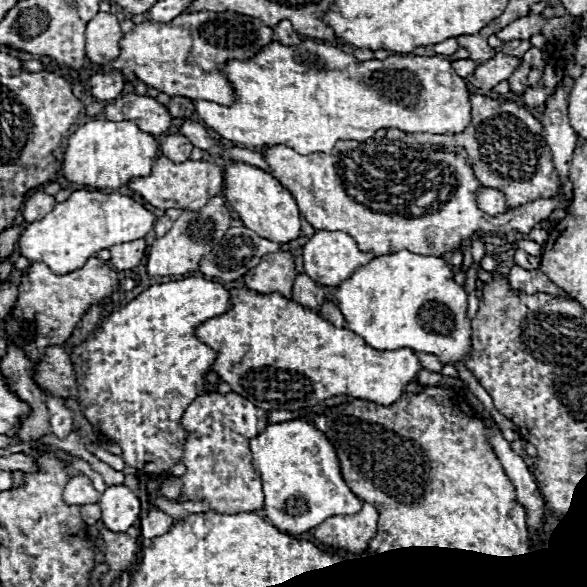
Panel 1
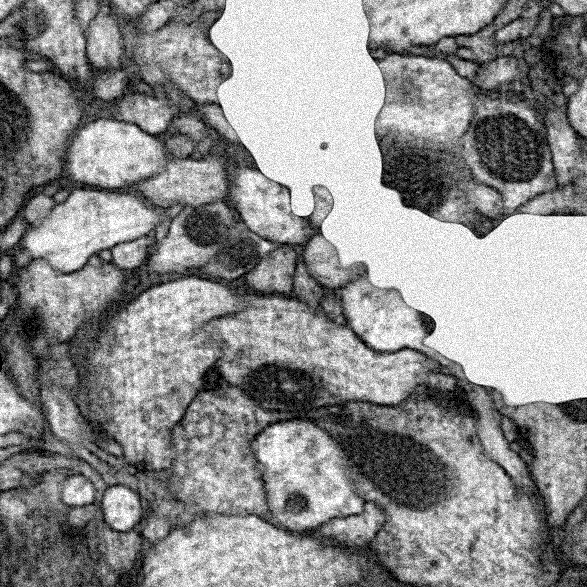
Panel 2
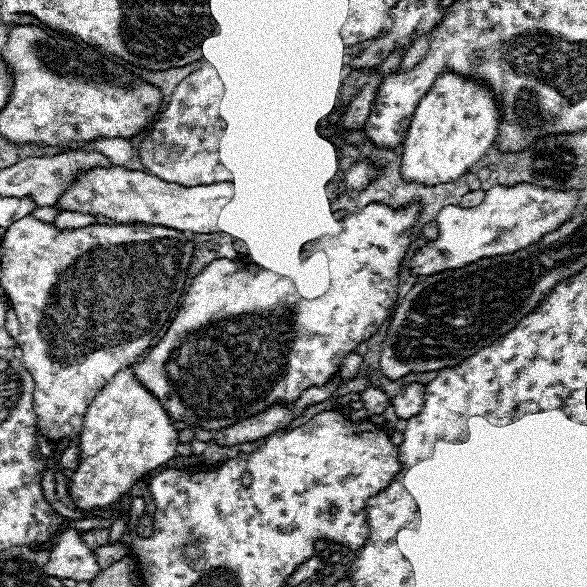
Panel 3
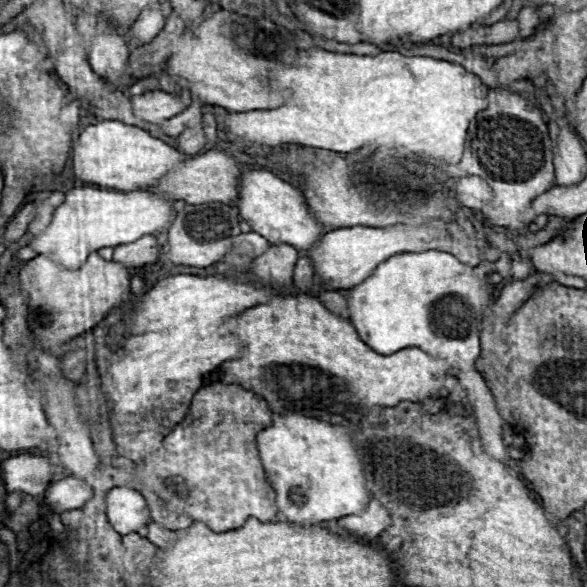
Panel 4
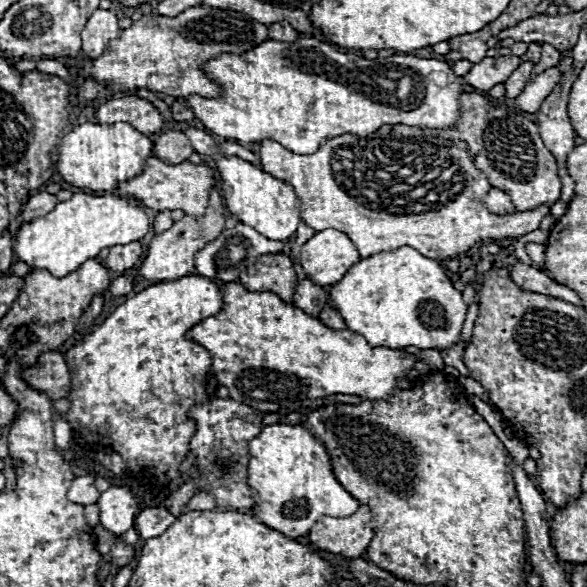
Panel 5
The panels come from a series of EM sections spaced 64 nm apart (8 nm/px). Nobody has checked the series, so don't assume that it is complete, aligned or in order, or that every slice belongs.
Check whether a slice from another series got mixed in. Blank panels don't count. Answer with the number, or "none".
3

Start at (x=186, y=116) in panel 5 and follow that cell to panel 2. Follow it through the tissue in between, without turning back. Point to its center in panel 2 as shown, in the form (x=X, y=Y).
(x=180, y=101)

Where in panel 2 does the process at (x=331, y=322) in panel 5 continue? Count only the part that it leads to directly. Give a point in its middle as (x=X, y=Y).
(x=333, y=308)

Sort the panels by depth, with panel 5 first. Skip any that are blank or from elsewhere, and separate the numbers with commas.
5, 1, 2, 4

